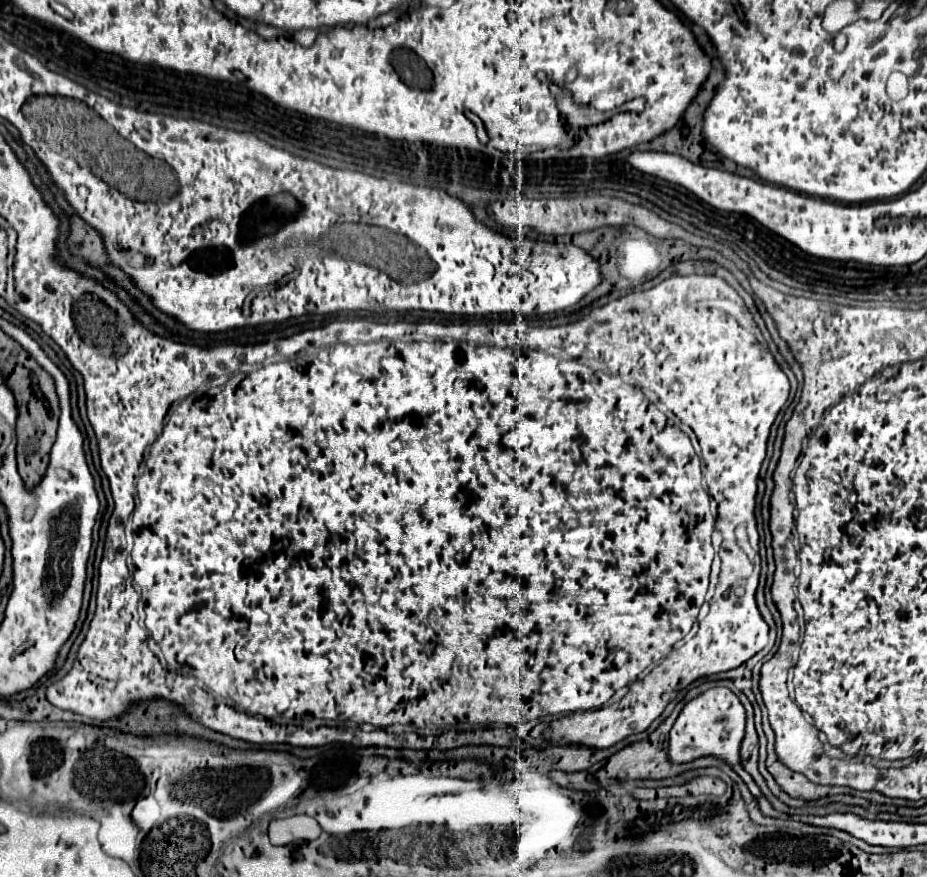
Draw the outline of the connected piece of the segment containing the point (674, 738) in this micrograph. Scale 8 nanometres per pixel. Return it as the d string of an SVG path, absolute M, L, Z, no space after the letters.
M726 687L708 689L700 697L686 703L686 707L680 711L680 715L678 715L678 719L676 719L676 723L670 731L668 759L670 759L670 763L690 763L698 757L708 757L708 755L720 757L742 777L742 781L746 783L746 787L750 789L750 793L758 801L762 815L778 817L778 811L762 807L762 803L766 803L764 795L760 793L754 779L740 765L740 743L742 743L742 737L744 737L744 723L746 723L746 711L744 711L742 703L738 701L738 697L730 689L726 689Z

